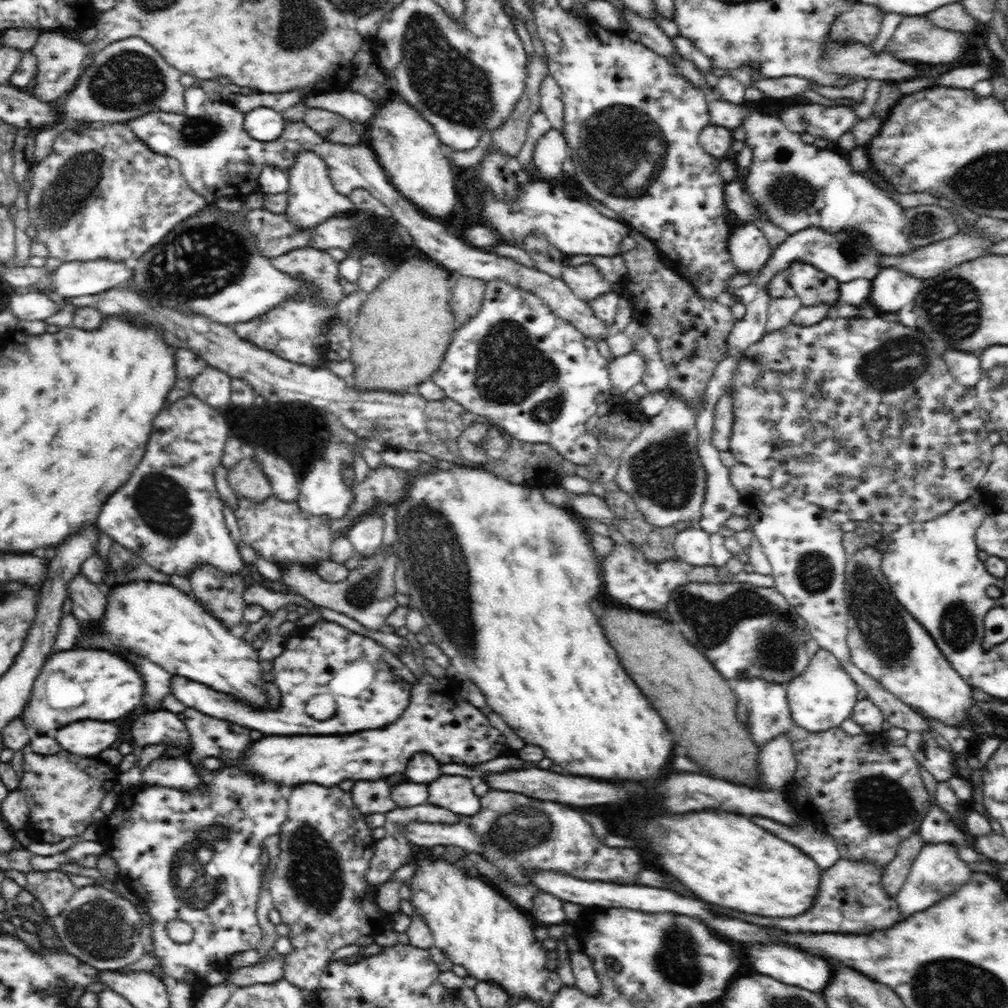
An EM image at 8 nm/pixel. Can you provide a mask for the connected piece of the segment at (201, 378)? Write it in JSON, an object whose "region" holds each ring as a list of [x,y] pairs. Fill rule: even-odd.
{"region":[[[206,367],[191,384],[192,394],[213,407],[230,404],[232,378],[214,367]]]}

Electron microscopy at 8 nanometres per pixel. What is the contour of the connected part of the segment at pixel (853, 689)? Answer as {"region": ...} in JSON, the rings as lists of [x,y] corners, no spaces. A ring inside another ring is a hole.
{"region":[[[821,648],[811,658],[806,671],[787,683],[787,700],[793,723],[808,732],[826,732],[840,727],[842,721],[853,714],[859,690],[841,662],[831,652]]]}

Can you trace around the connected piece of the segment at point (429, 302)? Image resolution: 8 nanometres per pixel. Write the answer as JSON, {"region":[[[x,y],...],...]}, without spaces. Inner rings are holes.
{"region":[[[423,253],[419,256],[412,256],[408,258],[406,262],[399,264],[392,272],[390,276],[387,276],[372,292],[367,294],[367,300],[361,305],[360,310],[354,319],[352,320],[350,339],[352,341],[352,347],[349,350],[349,359],[354,363],[354,387],[360,389],[360,391],[380,389],[382,391],[394,391],[394,393],[413,392],[421,382],[430,380],[431,376],[438,370],[442,357],[449,347],[450,341],[453,340],[453,334],[458,328],[456,318],[449,305],[451,294],[452,280],[450,278],[450,272],[444,267],[440,266],[436,261],[425,256]]]}

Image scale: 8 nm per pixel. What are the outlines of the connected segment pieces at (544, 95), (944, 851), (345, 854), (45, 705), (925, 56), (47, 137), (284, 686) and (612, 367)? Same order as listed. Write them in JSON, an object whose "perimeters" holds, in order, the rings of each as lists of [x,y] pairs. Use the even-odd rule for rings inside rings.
{"perimeters":[[[[548,72],[540,83],[540,108],[549,122],[551,128],[560,132],[564,130],[564,107],[562,89],[556,79]]],[[[951,842],[926,843],[915,856],[909,875],[898,891],[896,902],[900,909],[900,917],[904,920],[907,916],[918,911],[926,910],[944,896],[956,892],[962,884],[966,884],[974,872],[968,863],[960,859],[958,849]]],[[[304,783],[290,788],[290,796],[288,797],[288,820],[282,823],[279,835],[279,857],[273,863],[271,875],[268,878],[269,889],[272,895],[273,908],[276,908],[281,915],[282,923],[289,926],[288,937],[293,944],[294,950],[290,954],[283,956],[284,959],[284,979],[290,981],[294,986],[305,990],[305,992],[315,991],[319,987],[319,980],[323,971],[328,966],[333,953],[341,947],[354,945],[356,940],[363,935],[373,934],[374,931],[381,926],[381,922],[385,913],[378,908],[375,903],[376,887],[366,882],[365,872],[369,867],[373,848],[376,840],[372,840],[371,829],[366,825],[366,816],[360,813],[351,799],[348,791],[340,790],[338,785],[325,787],[321,784]]],[[[73,648],[67,651],[59,651],[52,655],[49,655],[44,663],[40,674],[36,678],[33,690],[31,692],[30,702],[26,706],[26,709],[23,711],[23,714],[20,716],[20,720],[24,721],[26,727],[30,727],[34,731],[34,735],[46,736],[50,735],[56,730],[60,730],[63,726],[70,724],[71,722],[78,720],[100,720],[100,721],[116,721],[129,714],[142,704],[143,696],[145,694],[145,681],[143,680],[142,673],[137,670],[137,666],[128,661],[120,655],[120,653],[114,653],[114,651],[109,651],[106,649],[86,649],[86,648]]],[[[928,15],[903,16],[891,39],[887,41],[885,50],[901,61],[918,60],[924,64],[952,64],[966,54],[968,40],[970,40],[968,34],[934,26],[928,20]]],[[[128,37],[111,42],[93,55],[92,63],[82,69],[75,87],[67,94],[62,106],[61,121],[33,132],[35,138],[33,160],[40,162],[52,152],[54,138],[72,128],[74,122],[126,123],[148,112],[184,112],[185,86],[180,83],[182,72],[170,65],[140,37]]],[[[321,619],[310,627],[297,627],[285,639],[280,656],[266,664],[268,677],[278,687],[282,700],[278,708],[257,710],[250,702],[237,700],[206,684],[173,676],[171,693],[178,702],[213,718],[238,723],[250,730],[274,736],[292,734],[350,734],[358,730],[384,728],[399,720],[410,705],[411,693],[418,685],[414,674],[398,656],[382,647],[377,640]],[[318,694],[330,694],[336,703],[336,714],[330,720],[314,720],[306,714],[306,704]]],[[[630,351],[621,357],[614,357],[608,366],[610,371],[611,396],[630,397],[632,386],[641,382],[646,370],[646,359],[638,351]]]]}

